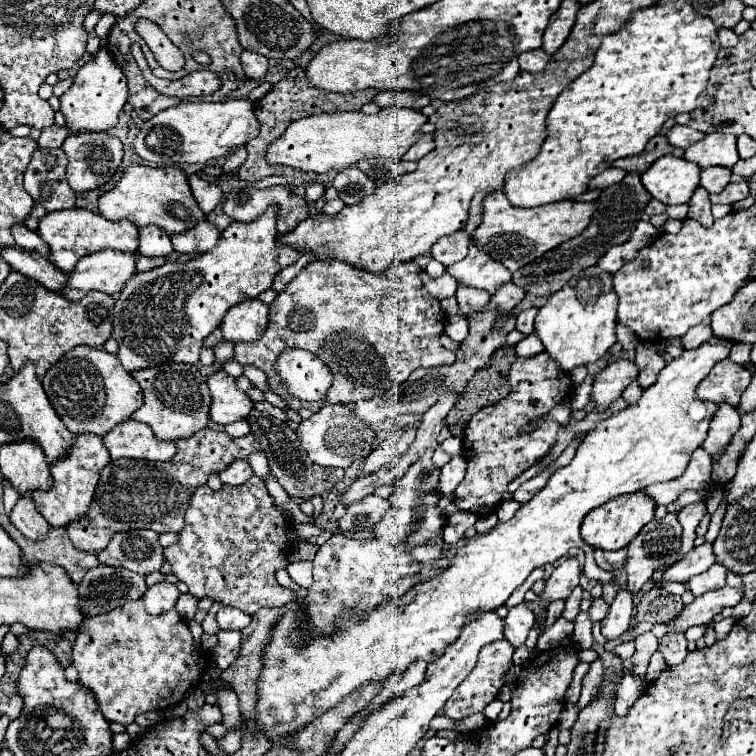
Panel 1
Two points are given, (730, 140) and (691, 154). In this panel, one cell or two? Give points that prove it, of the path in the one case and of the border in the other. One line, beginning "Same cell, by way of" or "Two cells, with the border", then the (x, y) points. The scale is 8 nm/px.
Same cell, by way of (712, 151)

